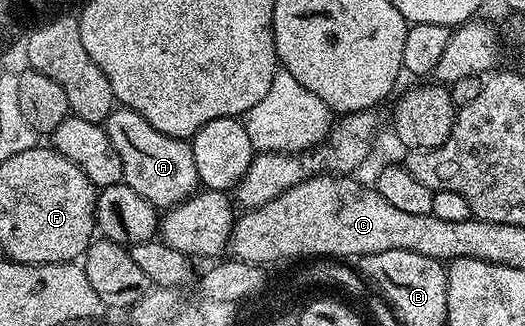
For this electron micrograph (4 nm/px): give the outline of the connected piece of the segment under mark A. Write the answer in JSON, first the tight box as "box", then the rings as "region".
{"box":[105,107,200,211],"region":[[[126,107],[114,109],[105,128],[113,147],[117,147],[117,155],[121,155],[122,184],[133,187],[133,191],[149,199],[151,205],[166,211],[173,205],[180,205],[200,188],[190,140],[157,131],[140,113]]]}

